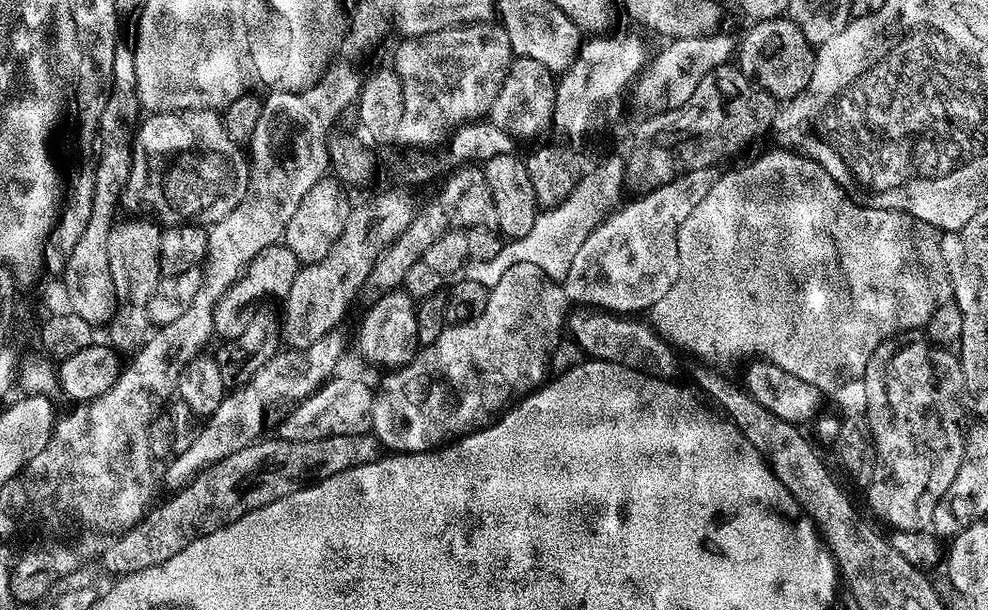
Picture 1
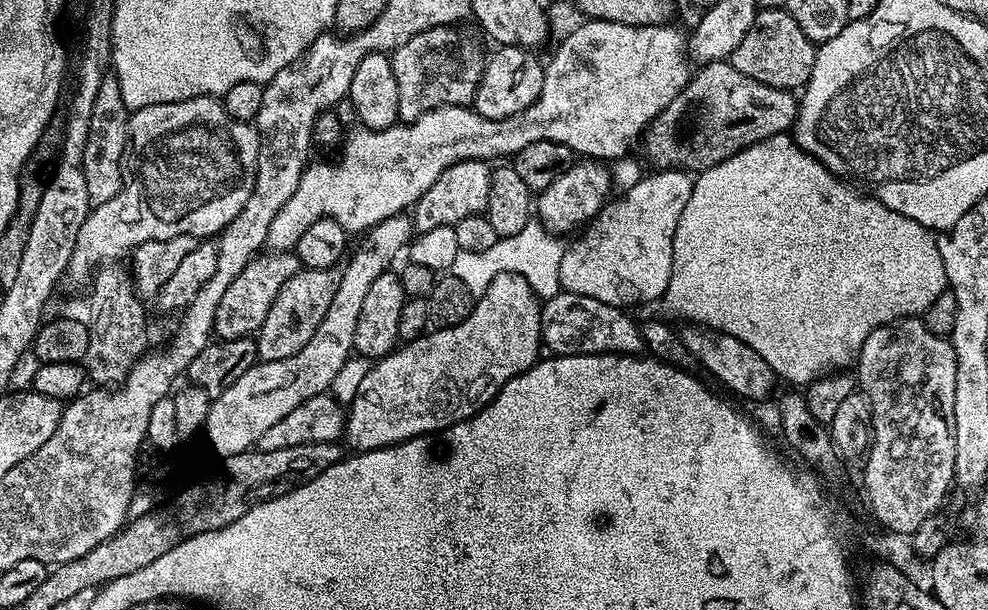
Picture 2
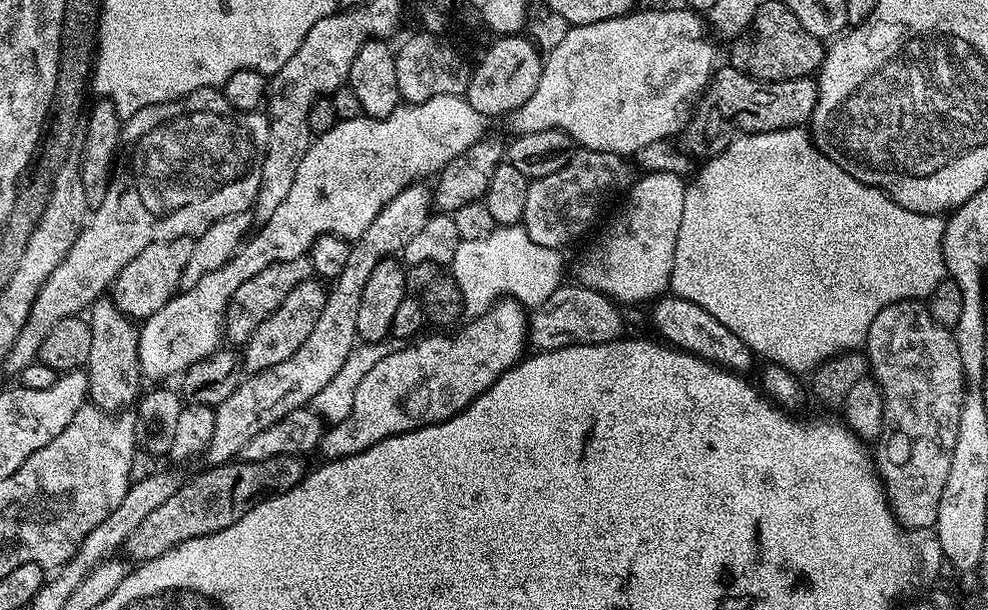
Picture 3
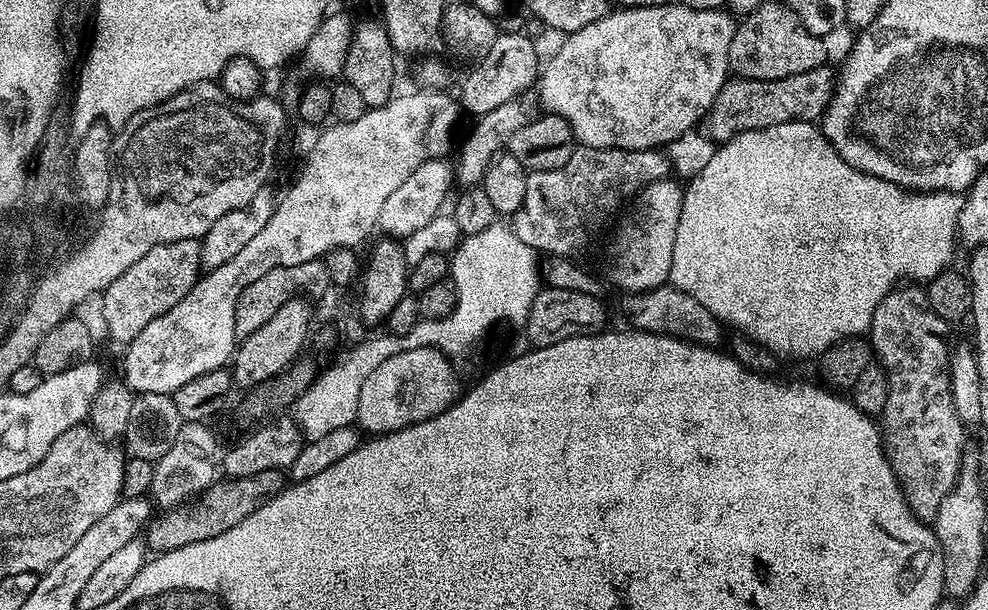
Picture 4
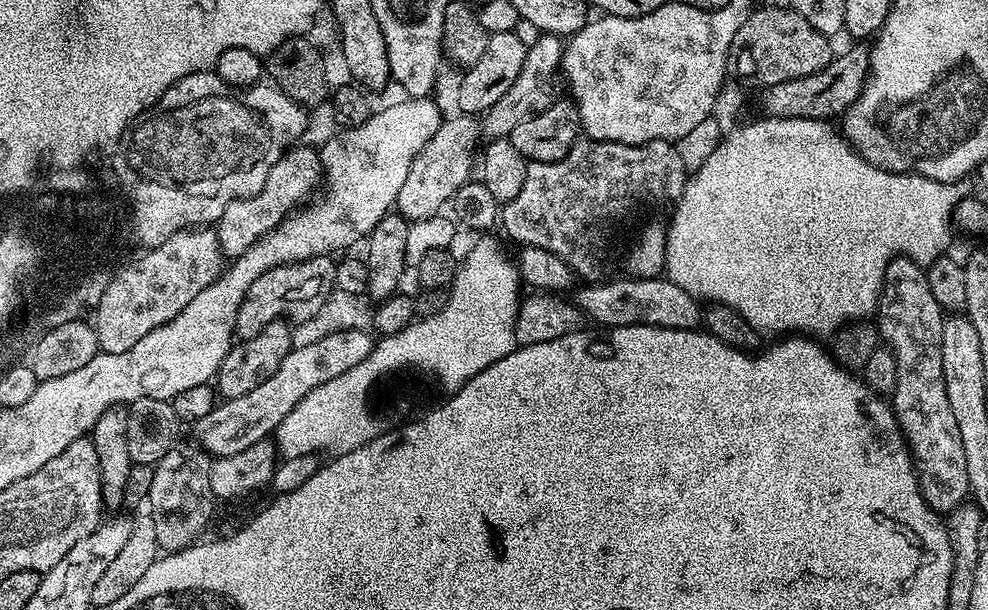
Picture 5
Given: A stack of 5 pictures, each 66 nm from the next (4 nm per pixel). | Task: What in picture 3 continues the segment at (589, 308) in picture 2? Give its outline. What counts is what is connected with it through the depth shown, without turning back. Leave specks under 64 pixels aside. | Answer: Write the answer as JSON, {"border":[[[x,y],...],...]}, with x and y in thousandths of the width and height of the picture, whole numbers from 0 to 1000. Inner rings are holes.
{"border":[[[584,462],[575,464],[568,464],[567,472],[561,475],[561,482],[557,482],[557,489],[553,489],[553,495],[541,500],[534,531],[537,562],[539,566],[543,562],[544,572],[554,574],[556,570],[572,570],[582,564],[608,564],[609,561],[629,556],[631,544],[628,543],[633,543],[634,538],[632,525],[628,520],[629,507],[605,475],[591,472]]]}

